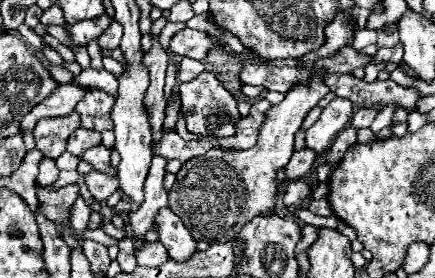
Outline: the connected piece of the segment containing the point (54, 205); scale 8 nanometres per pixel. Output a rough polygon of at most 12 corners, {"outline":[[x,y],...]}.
{"outline":[[78,184],[64,188],[36,188],[40,212],[62,222],[70,248],[78,240],[66,230],[68,210],[78,196]]}

